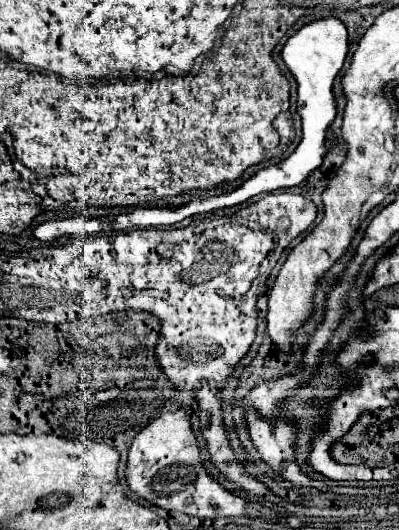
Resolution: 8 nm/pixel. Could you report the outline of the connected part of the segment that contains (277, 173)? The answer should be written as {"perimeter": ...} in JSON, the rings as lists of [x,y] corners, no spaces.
{"perimeter":[[[327,17],[327,19],[319,19],[313,21],[305,27],[301,27],[293,37],[289,37],[289,41],[285,43],[281,57],[285,61],[285,65],[289,67],[289,71],[295,75],[297,79],[297,93],[299,93],[299,101],[297,101],[297,111],[303,119],[303,139],[299,143],[299,147],[295,149],[293,155],[289,155],[285,161],[265,167],[261,171],[257,171],[249,181],[245,181],[239,189],[225,193],[225,195],[215,195],[215,197],[207,197],[207,199],[193,199],[189,205],[179,207],[179,209],[133,209],[127,215],[119,215],[113,219],[113,225],[109,219],[105,217],[97,217],[97,219],[53,219],[53,221],[45,221],[39,227],[35,227],[35,237],[39,241],[57,241],[63,235],[71,235],[71,237],[83,237],[83,235],[95,235],[99,231],[119,231],[119,229],[131,229],[131,227],[159,227],[159,225],[175,225],[187,217],[195,217],[201,213],[209,213],[215,209],[225,209],[225,207],[235,207],[245,203],[247,199],[259,195],[259,193],[271,193],[277,189],[287,189],[287,187],[295,187],[301,181],[305,181],[315,169],[321,167],[323,157],[327,155],[327,129],[331,127],[335,115],[337,115],[337,101],[335,101],[335,93],[333,93],[333,81],[337,77],[337,73],[341,71],[345,57],[349,53],[349,37],[347,37],[347,29],[345,25],[337,19],[337,17]]]}

